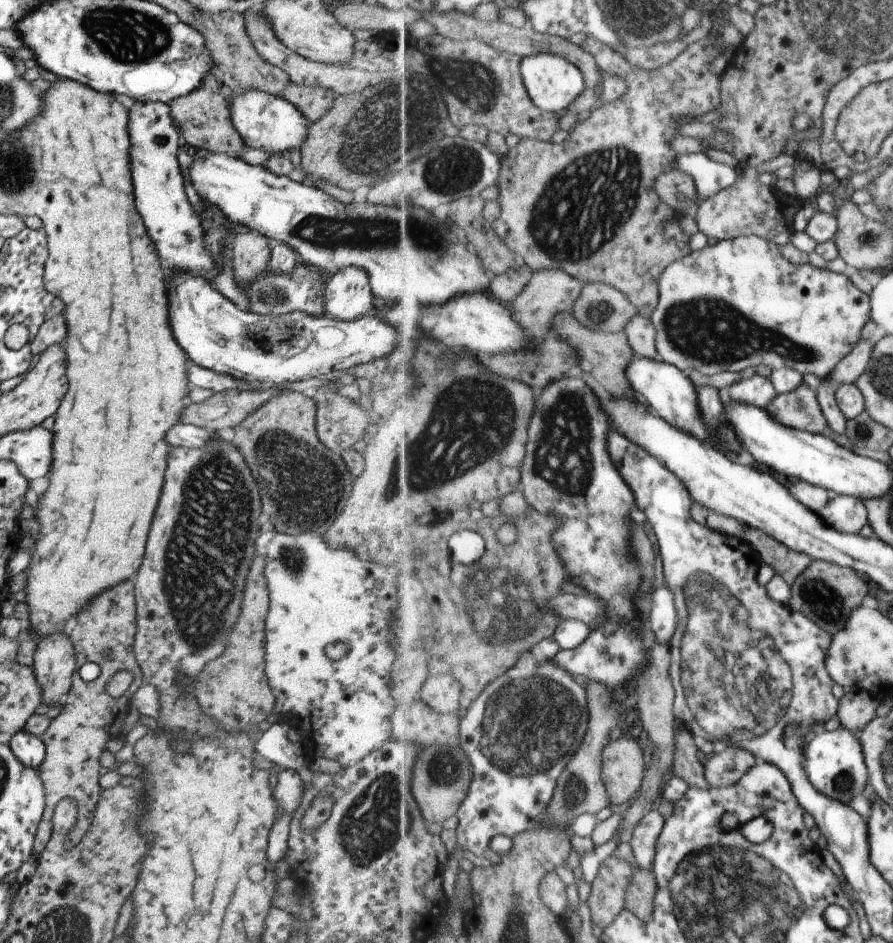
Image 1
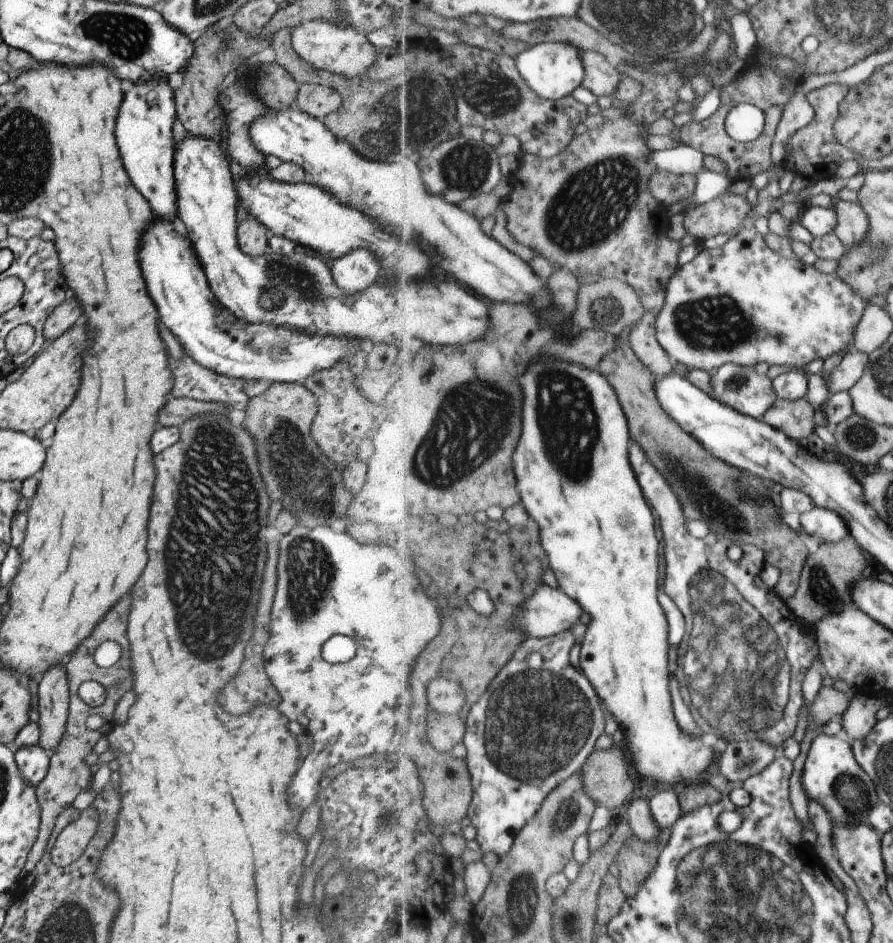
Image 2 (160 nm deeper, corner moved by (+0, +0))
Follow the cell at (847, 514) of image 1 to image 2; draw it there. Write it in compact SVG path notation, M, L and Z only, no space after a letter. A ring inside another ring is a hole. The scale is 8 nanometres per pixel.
M816 506L800 516L801 524L807 534L819 538L823 543L837 543L848 538L851 528L836 511Z

